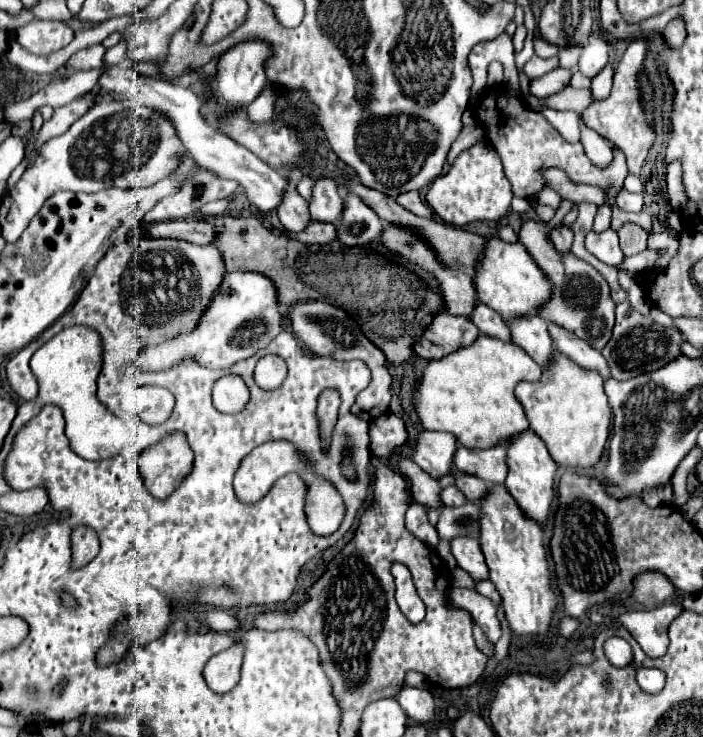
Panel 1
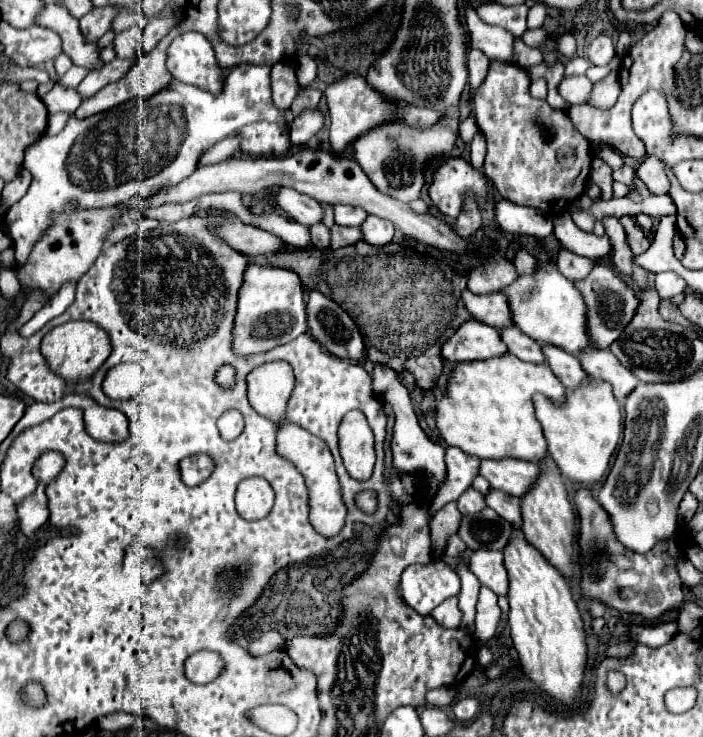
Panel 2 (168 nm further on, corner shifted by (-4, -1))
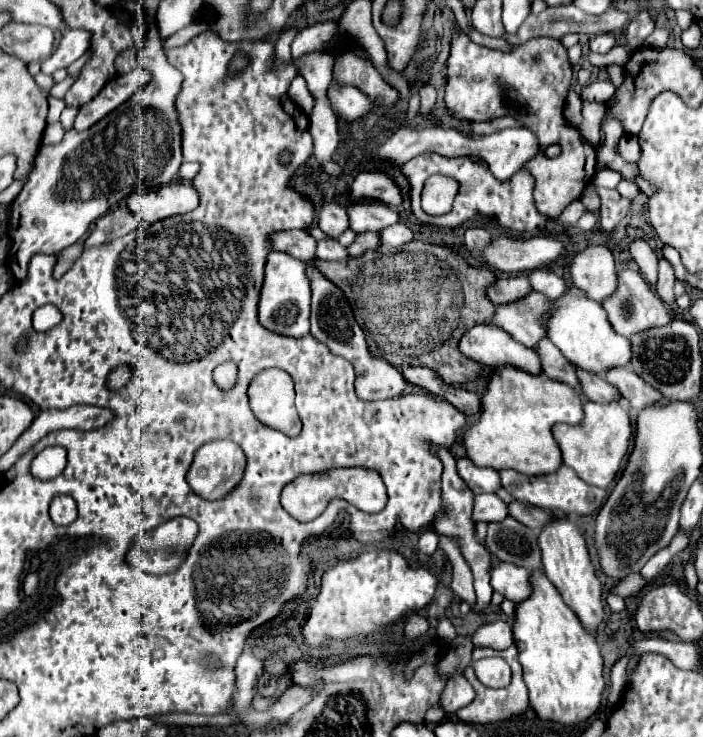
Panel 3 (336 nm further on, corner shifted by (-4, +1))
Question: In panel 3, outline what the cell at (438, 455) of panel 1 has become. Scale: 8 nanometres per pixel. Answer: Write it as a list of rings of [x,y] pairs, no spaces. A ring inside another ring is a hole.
[[[457,458],[457,472],[465,480],[469,490],[475,494],[495,492],[497,488],[501,488],[499,474],[495,470],[473,466],[473,462],[469,458]]]

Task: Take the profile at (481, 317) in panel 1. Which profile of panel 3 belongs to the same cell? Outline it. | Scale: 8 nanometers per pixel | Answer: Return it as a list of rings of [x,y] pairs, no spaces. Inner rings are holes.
[[[547,338],[539,340],[539,344],[535,346],[535,352],[539,354],[541,370],[545,372],[545,376],[549,376],[553,380],[561,380],[577,390],[575,368],[571,366],[571,362],[567,362],[567,358],[563,358],[563,354]]]

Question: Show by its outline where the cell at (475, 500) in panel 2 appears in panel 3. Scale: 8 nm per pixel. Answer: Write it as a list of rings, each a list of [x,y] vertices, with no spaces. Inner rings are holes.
[[[477,494],[475,496],[475,510],[473,510],[475,522],[499,522],[507,518],[507,504],[501,502],[495,494]]]

